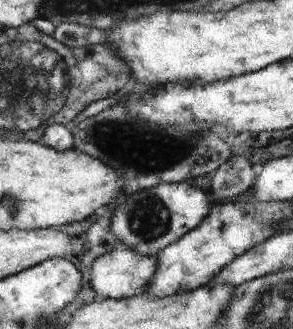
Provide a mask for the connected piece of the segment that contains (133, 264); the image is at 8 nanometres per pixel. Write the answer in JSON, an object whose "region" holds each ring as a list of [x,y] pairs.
{"region":[[[117,247],[101,258],[97,258],[91,266],[91,286],[99,296],[105,299],[122,299],[147,293],[149,282],[157,270],[157,256],[141,256],[128,247]]]}

